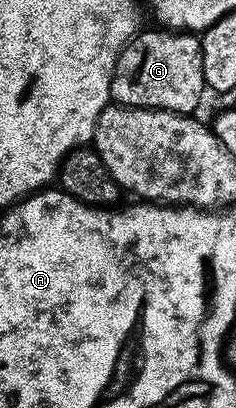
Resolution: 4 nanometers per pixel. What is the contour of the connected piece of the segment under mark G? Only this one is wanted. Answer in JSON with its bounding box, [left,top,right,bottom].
[110,29,208,115]

